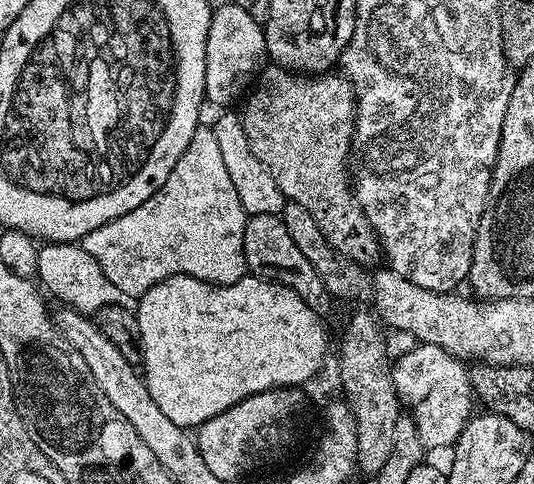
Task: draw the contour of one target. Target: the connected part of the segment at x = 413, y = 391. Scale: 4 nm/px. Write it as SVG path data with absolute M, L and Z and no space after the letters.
M422 342L414 347L392 363L397 395L406 407L409 405L408 413L417 425L426 451L433 452L440 446L452 447L475 414L475 395L466 363L435 344Z

